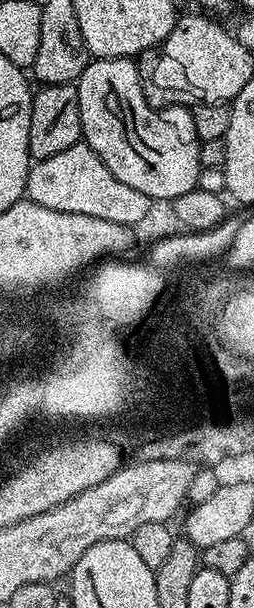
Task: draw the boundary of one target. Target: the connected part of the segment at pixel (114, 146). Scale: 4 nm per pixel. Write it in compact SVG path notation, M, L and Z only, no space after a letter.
M93 58L81 73L75 84L78 93L78 109L82 121L82 139L94 153L130 189L138 189L148 199L174 201L182 193L197 190L196 182L200 176L200 138L196 136L192 112L186 106L168 107L165 111L155 111L144 96L144 87L140 84L140 71L131 58L97 59Z

